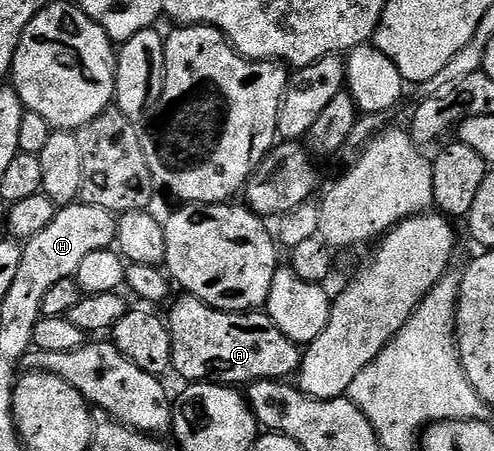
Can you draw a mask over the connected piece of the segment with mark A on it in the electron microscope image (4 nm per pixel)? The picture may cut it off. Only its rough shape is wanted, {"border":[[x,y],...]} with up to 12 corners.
{"border":[[180,295],[174,375],[247,386],[298,373],[300,345],[266,311]]}

